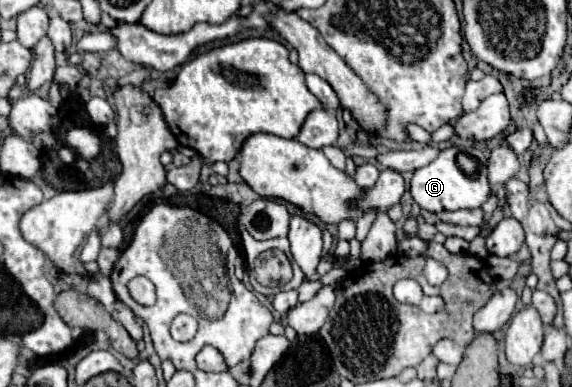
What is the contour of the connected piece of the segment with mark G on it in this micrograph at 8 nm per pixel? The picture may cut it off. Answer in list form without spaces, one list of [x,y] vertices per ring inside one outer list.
[[[446,148],[440,150],[440,154],[426,166],[414,170],[414,178],[410,182],[410,192],[412,198],[420,204],[420,208],[430,210],[430,212],[438,212],[442,208],[446,210],[460,210],[460,208],[480,208],[480,204],[488,198],[490,194],[490,184],[486,178],[486,158],[482,152],[476,152],[476,166],[478,172],[474,176],[468,176],[460,170],[456,156],[458,156],[458,148]]]

